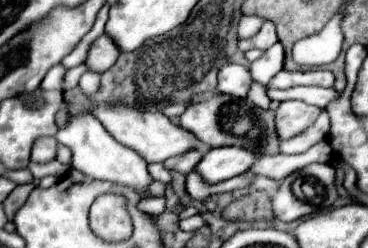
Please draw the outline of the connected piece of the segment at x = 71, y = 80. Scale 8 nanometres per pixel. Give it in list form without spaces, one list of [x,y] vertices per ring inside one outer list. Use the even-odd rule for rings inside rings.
[[[81,64],[74,68],[69,69],[64,76],[64,91],[74,88],[78,85],[80,77],[87,71],[87,66],[85,64]]]

